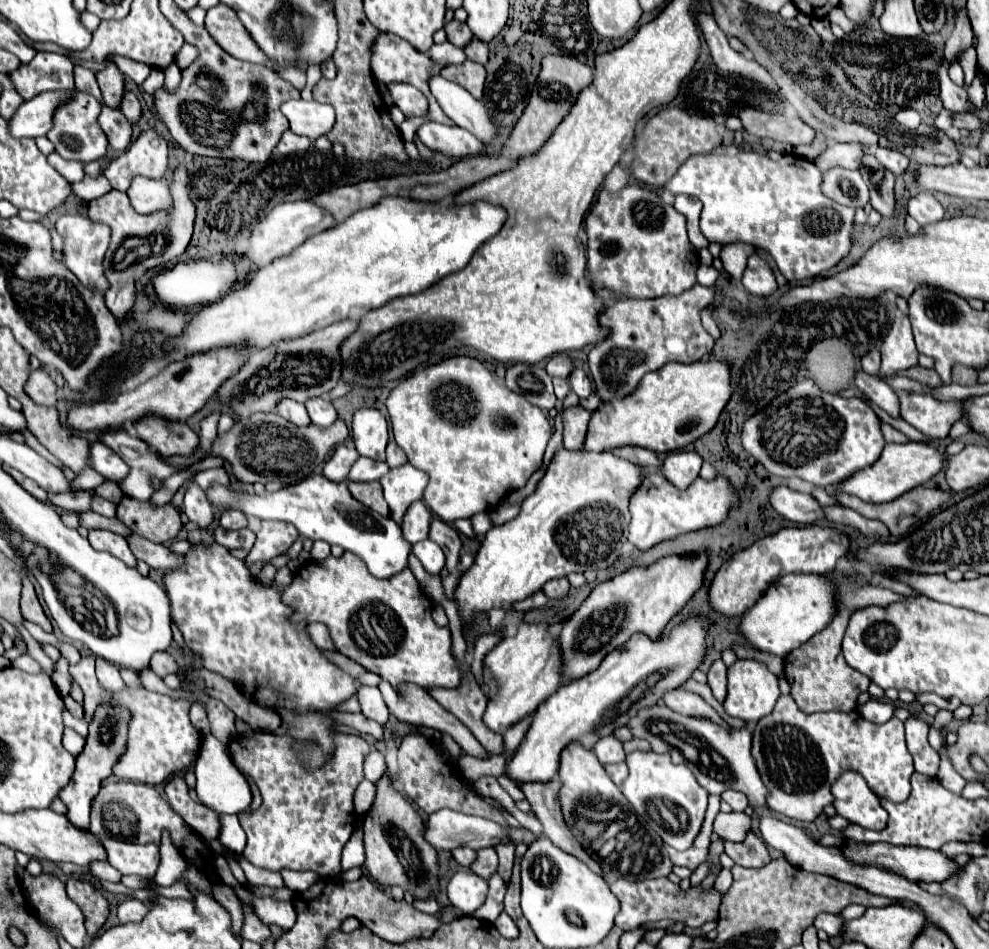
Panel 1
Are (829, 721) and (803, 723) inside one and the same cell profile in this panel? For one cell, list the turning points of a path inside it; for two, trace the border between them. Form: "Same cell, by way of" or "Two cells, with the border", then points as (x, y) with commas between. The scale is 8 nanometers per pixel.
Same cell, by way of (816, 727)

